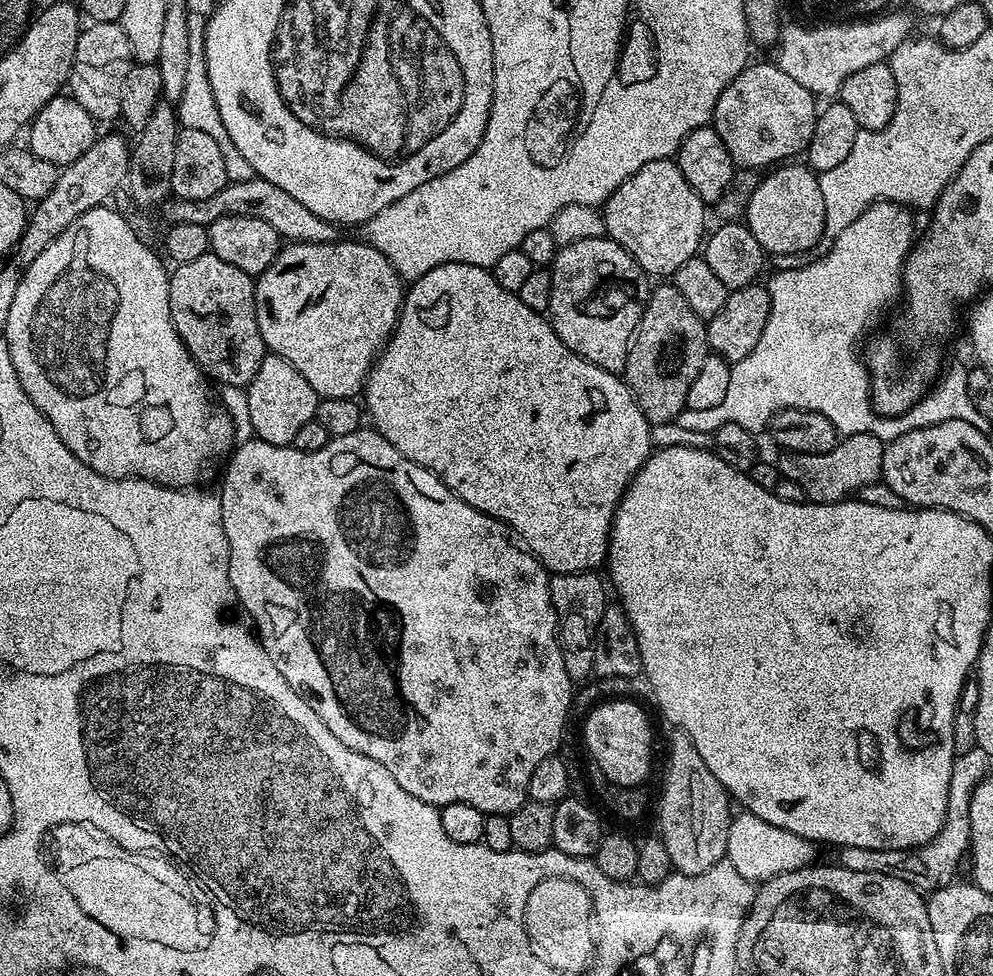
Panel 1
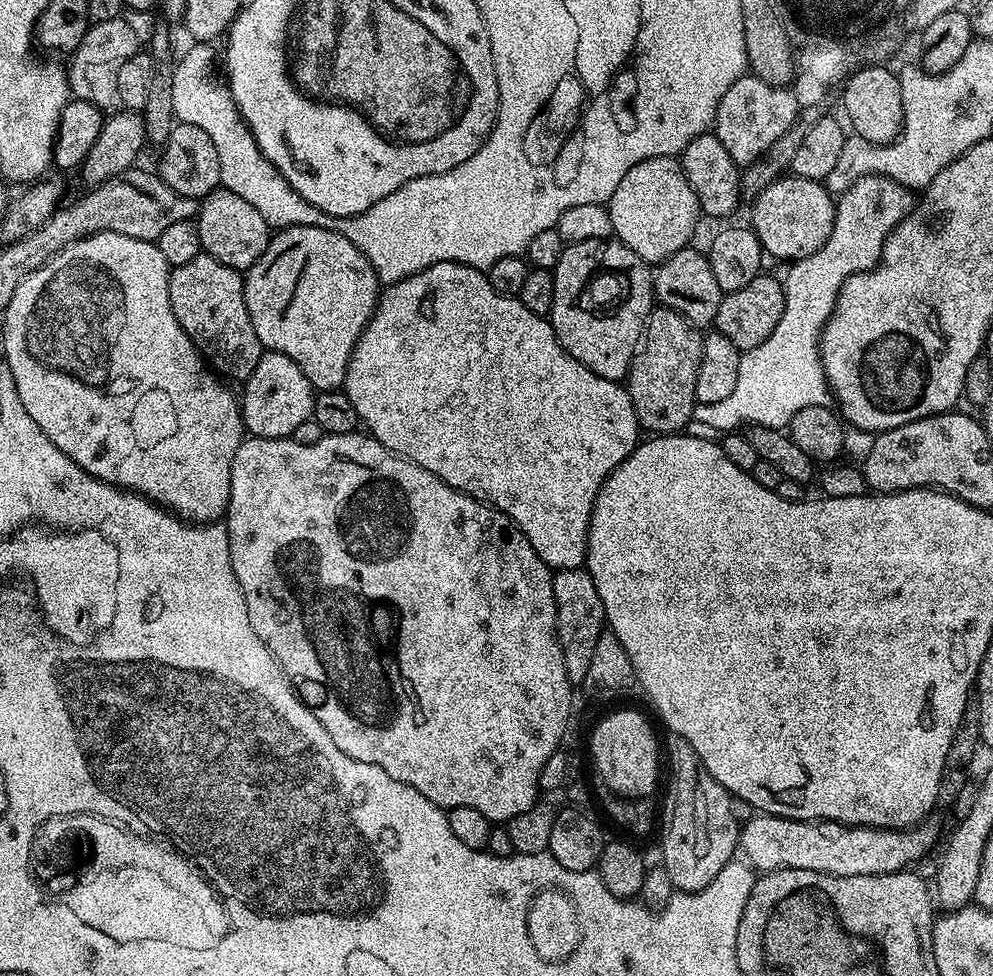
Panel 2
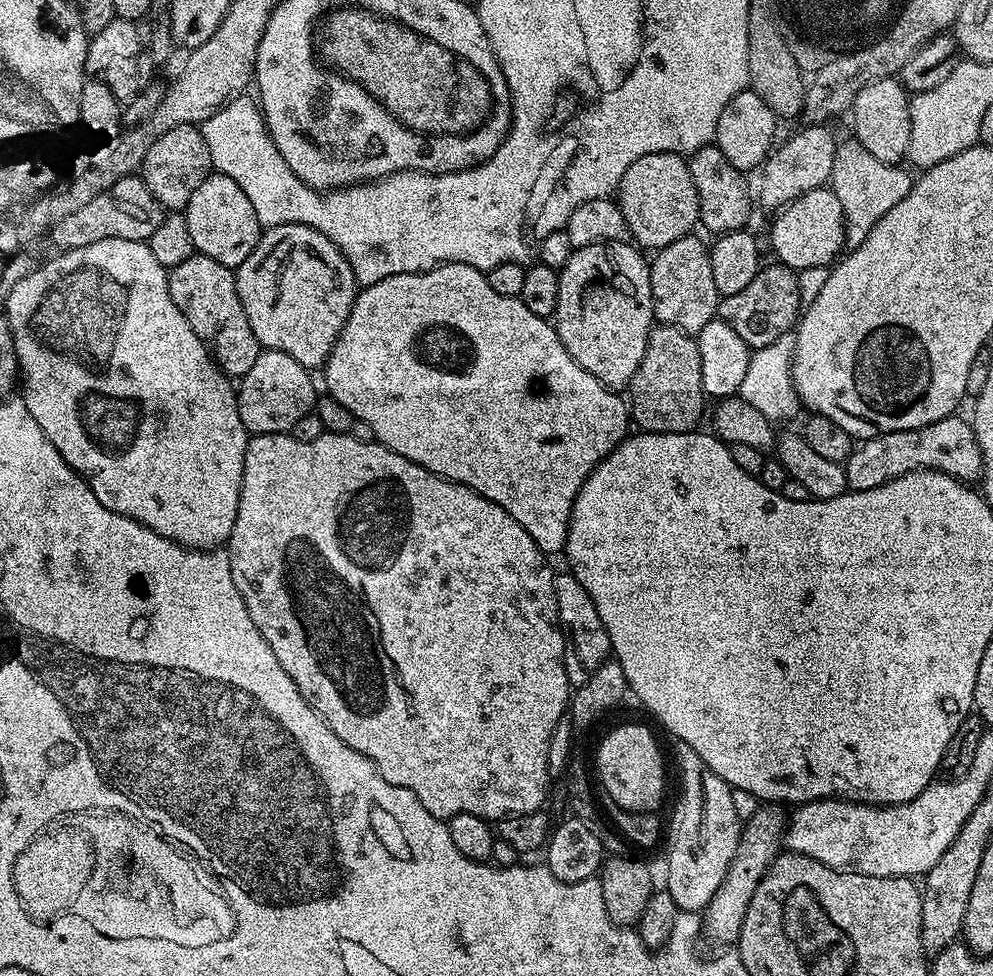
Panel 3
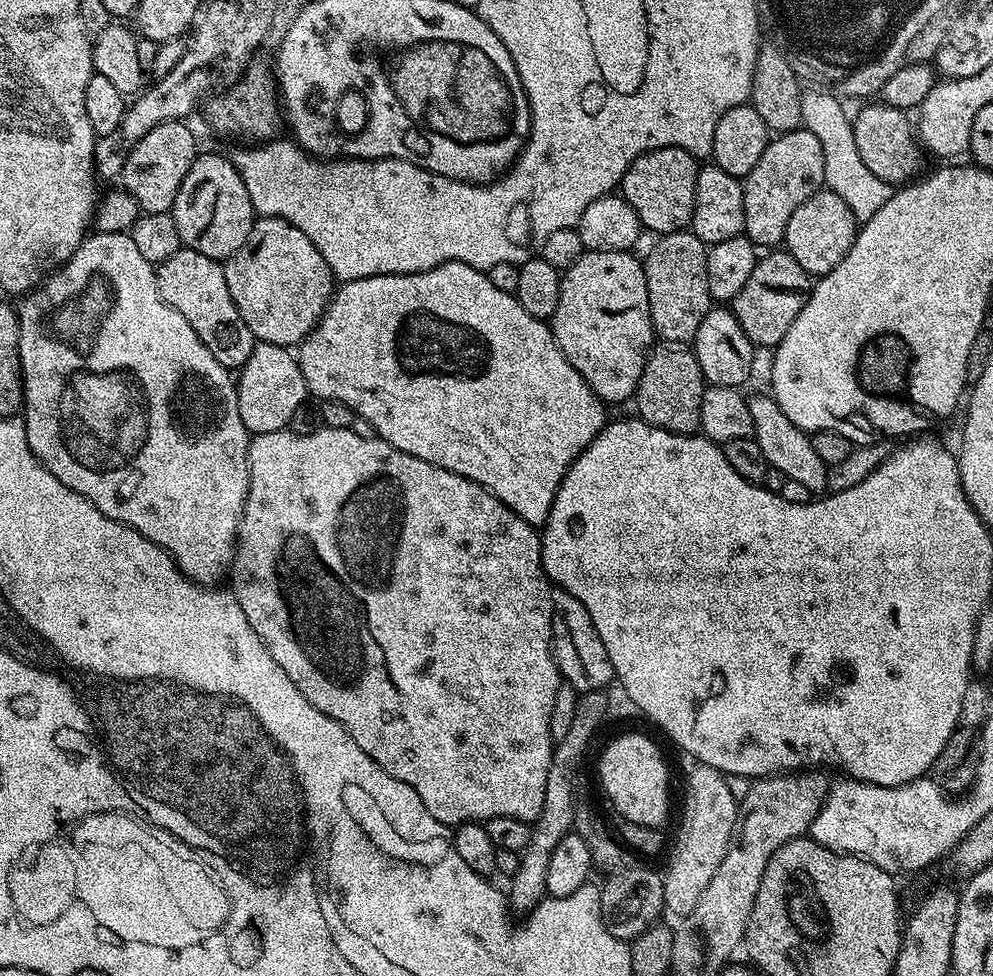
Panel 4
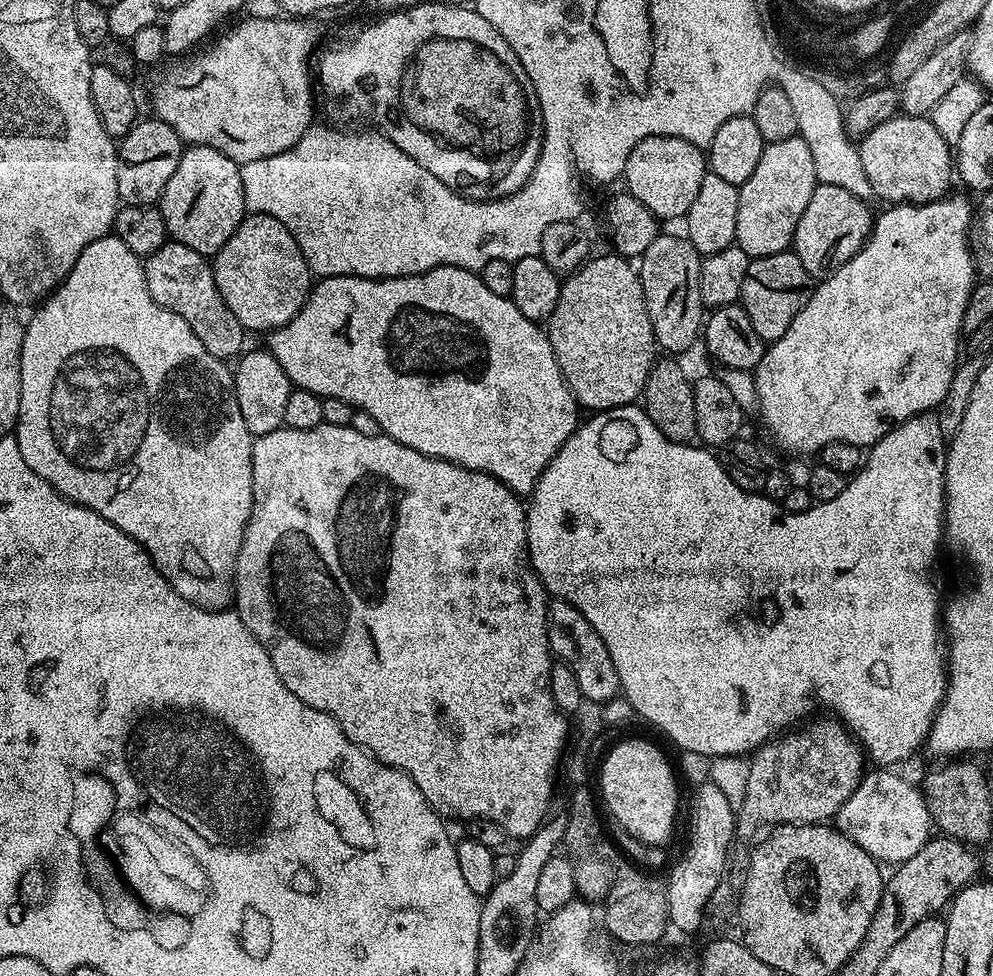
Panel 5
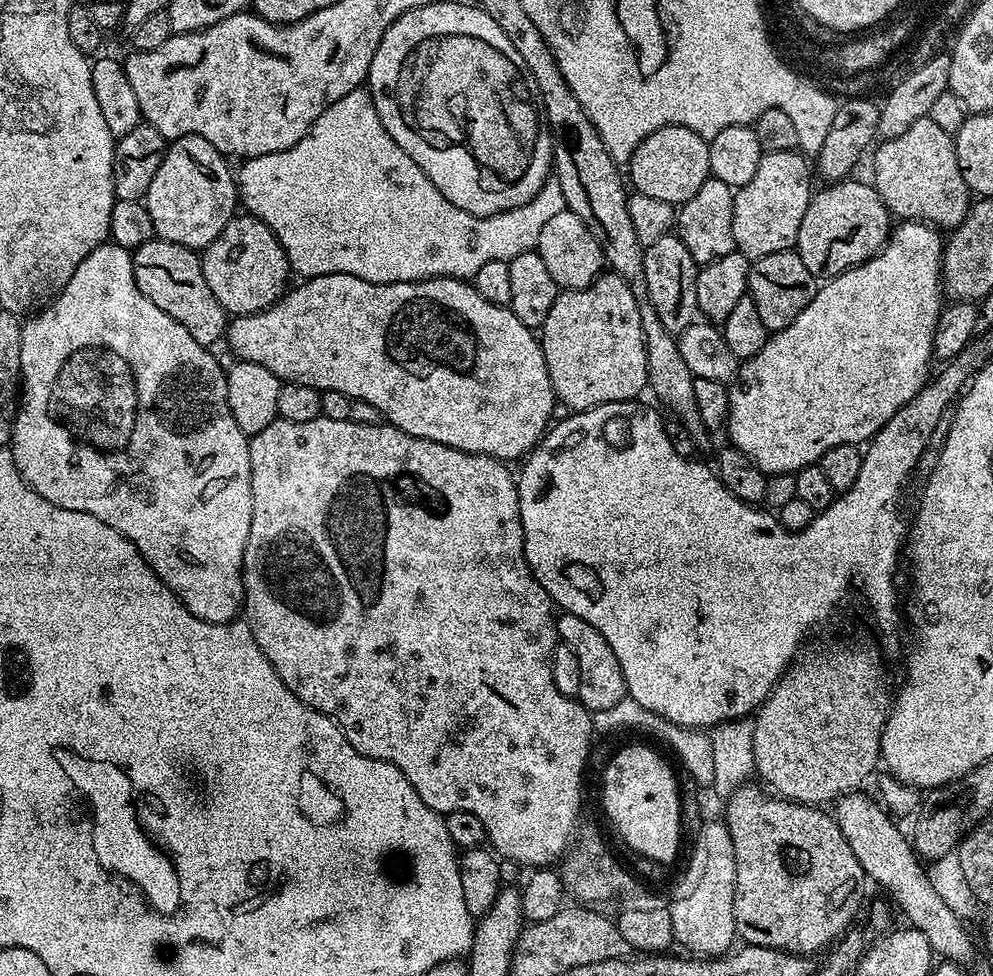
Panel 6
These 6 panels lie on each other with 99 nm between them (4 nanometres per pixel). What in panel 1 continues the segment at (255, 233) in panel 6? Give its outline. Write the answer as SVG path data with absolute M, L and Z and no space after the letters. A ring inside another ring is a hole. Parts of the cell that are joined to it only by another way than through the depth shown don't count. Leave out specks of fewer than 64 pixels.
M342 238L330 244L285 243L274 262L270 262L264 273L254 280L258 330L265 349L290 362L320 398L356 398L361 395L368 372L392 337L400 307L404 304L406 288L394 266L390 266L386 256L373 244L357 240Z

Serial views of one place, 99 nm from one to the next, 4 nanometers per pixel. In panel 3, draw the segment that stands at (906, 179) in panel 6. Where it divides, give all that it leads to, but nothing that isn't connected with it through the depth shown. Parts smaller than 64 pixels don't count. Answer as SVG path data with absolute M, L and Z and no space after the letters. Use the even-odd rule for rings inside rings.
M891 76L872 81L859 90L850 109L854 138L861 148L870 150L874 158L893 166L901 163L900 159L908 156L911 138L910 96L903 83Z

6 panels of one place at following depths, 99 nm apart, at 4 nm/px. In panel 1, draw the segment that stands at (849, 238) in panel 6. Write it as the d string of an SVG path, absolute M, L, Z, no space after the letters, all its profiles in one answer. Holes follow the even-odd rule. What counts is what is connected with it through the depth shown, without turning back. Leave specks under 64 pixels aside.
M784 162L773 167L750 198L746 223L765 253L771 255L772 252L776 256L808 252L825 235L826 207L823 205L819 175L807 163L796 163L800 162Z

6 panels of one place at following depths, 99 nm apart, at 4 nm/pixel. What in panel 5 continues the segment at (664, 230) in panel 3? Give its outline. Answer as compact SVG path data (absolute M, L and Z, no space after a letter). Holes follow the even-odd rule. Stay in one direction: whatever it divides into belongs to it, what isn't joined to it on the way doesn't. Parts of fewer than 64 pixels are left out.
M655 136L642 138L634 150L626 158L626 166L622 177L623 187L646 210L656 215L657 220L667 222L687 217L694 198L698 198L698 190L702 186L702 178L706 175L706 152L696 143L673 136Z

